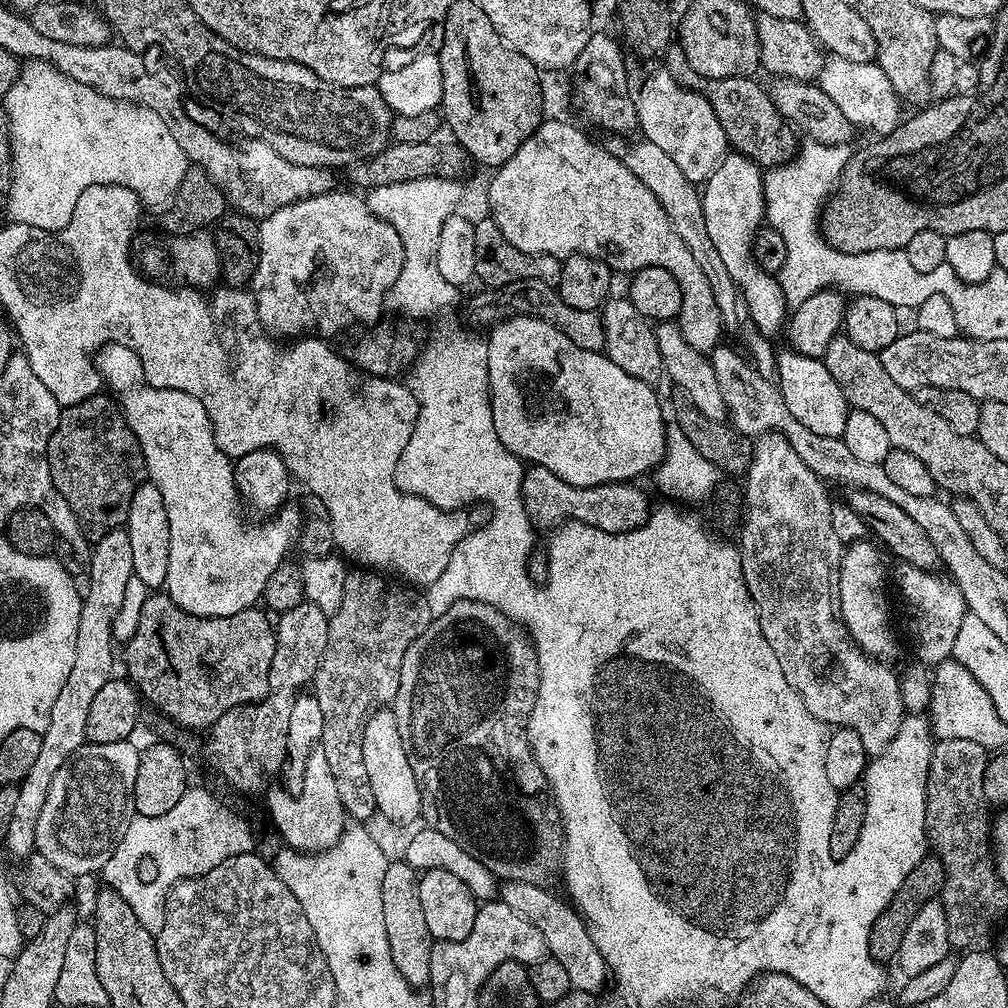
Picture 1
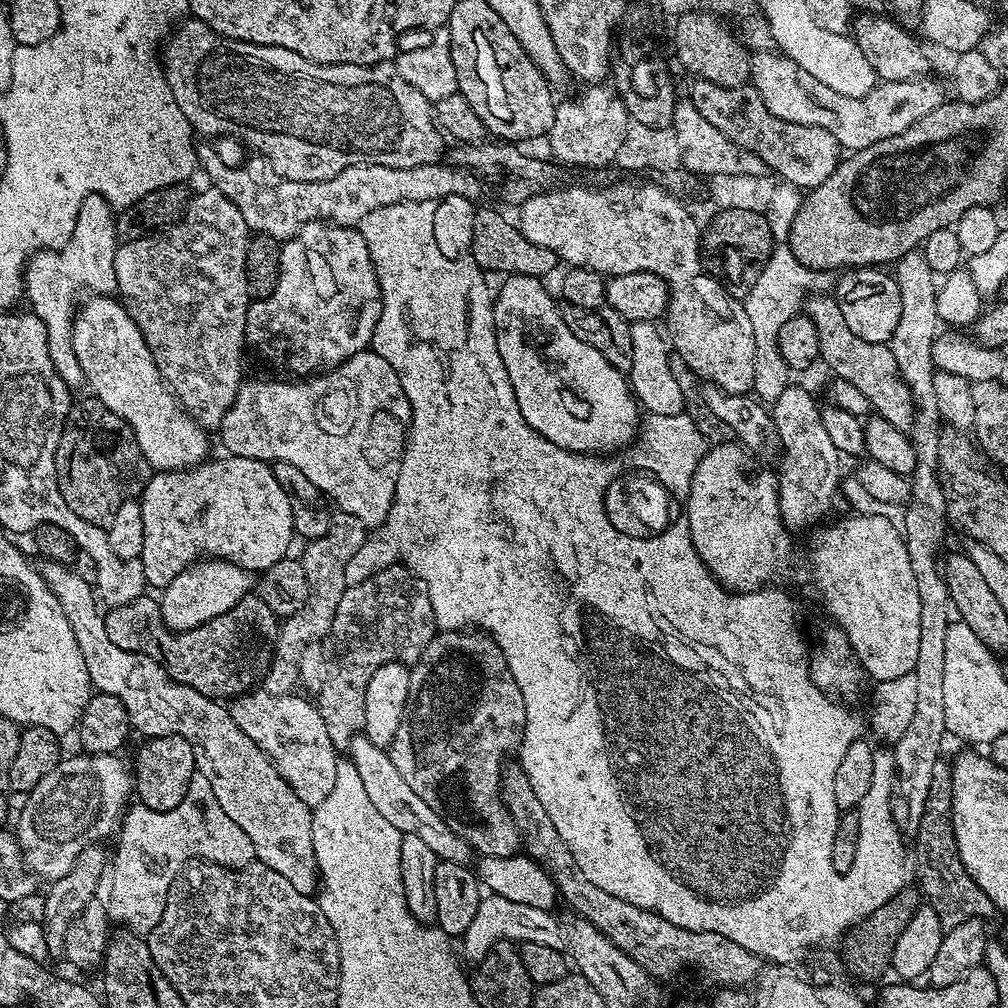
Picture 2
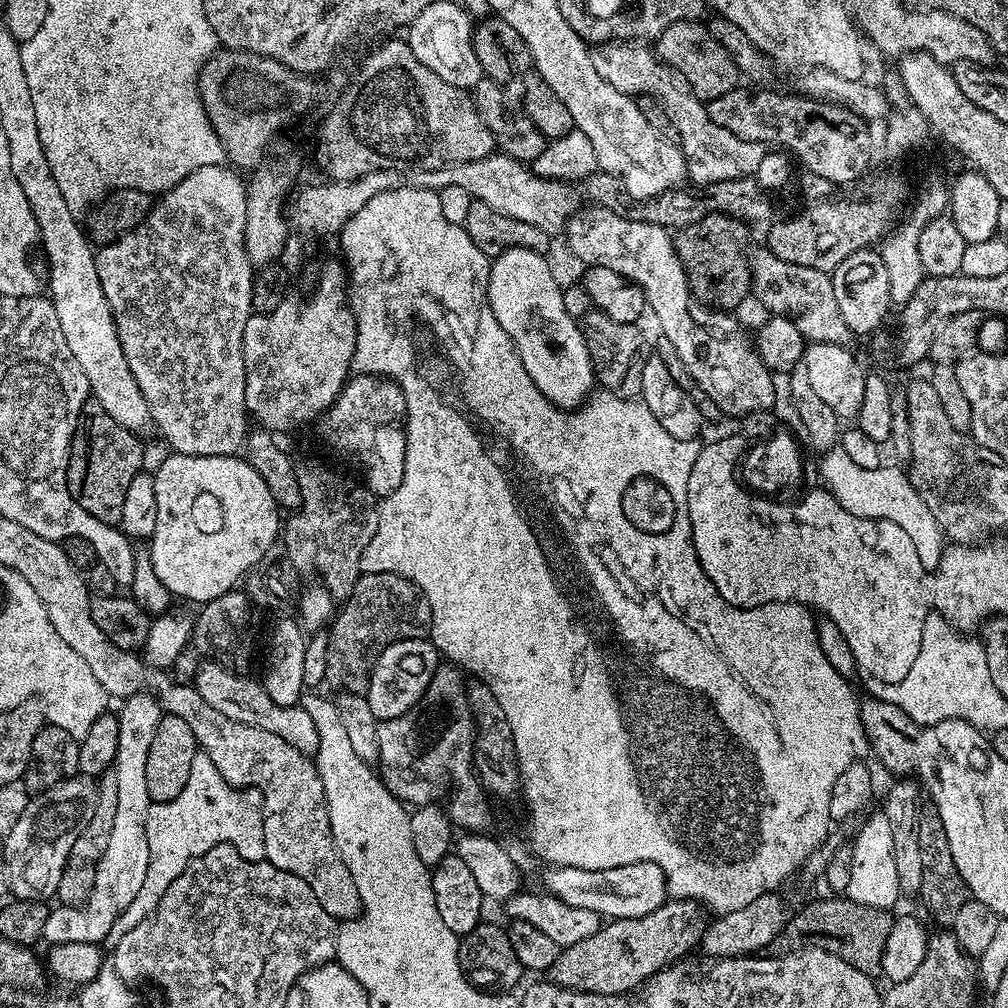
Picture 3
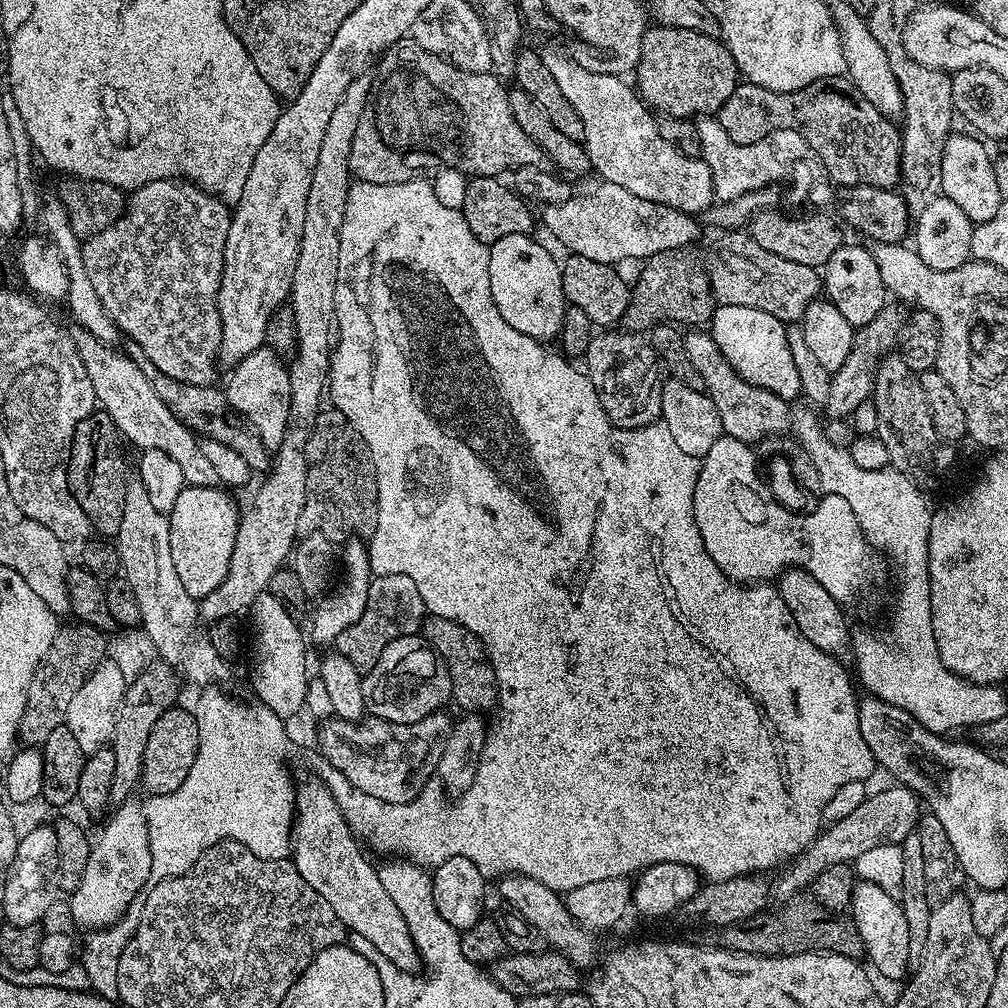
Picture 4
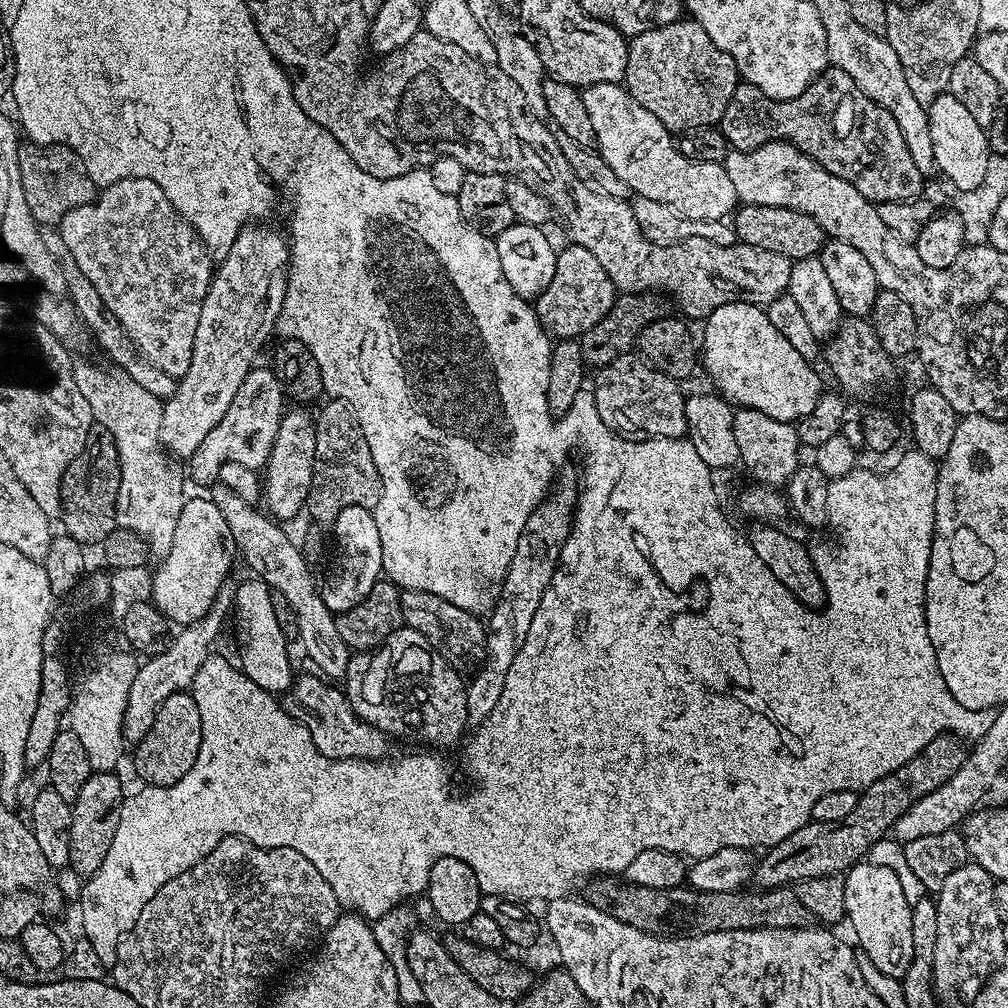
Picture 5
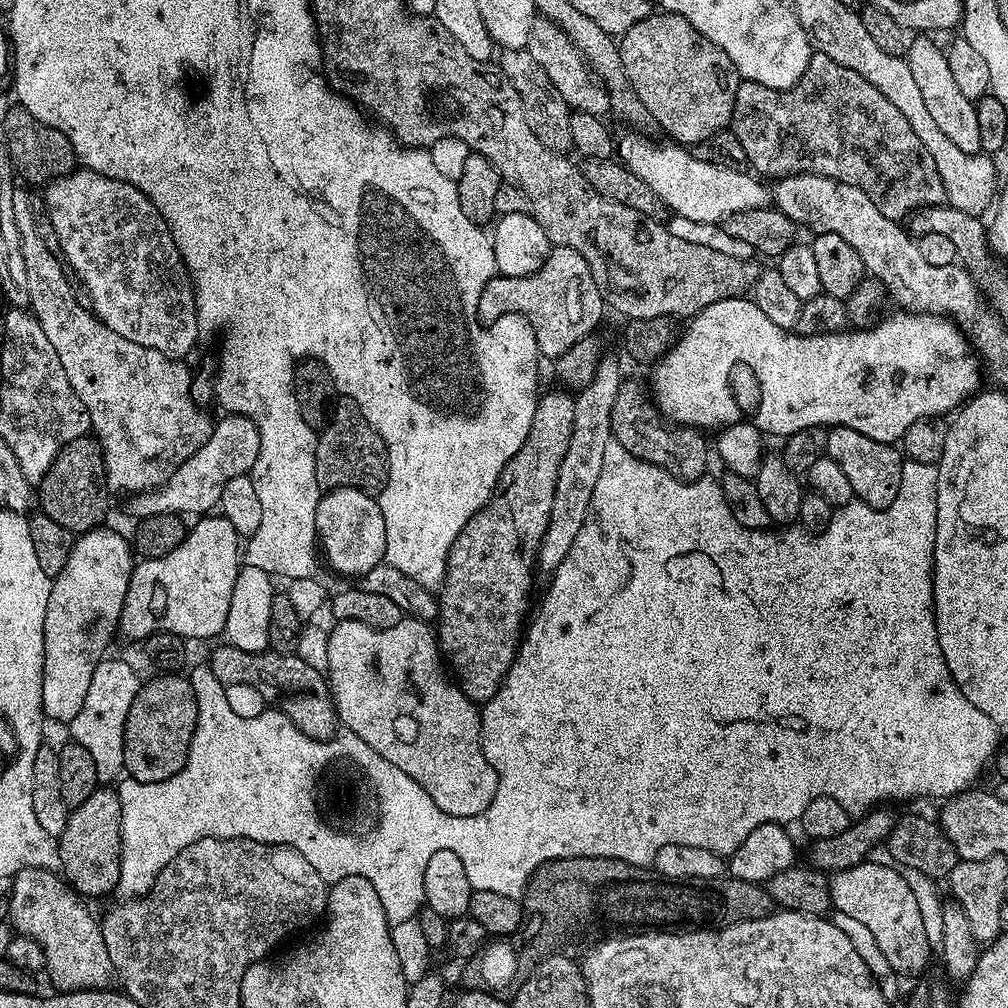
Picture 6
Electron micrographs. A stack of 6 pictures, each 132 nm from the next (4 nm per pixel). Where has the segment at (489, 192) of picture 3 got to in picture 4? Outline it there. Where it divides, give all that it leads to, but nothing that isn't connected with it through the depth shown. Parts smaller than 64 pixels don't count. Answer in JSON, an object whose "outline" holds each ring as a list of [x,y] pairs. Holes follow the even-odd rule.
{"outline":[[[597,183],[593,192],[574,194],[561,204],[549,204],[543,209],[548,232],[574,256],[594,258],[594,262],[619,265],[619,260],[647,261],[654,254],[695,245],[702,224],[691,212],[683,212],[646,198],[630,194],[623,186]]]}

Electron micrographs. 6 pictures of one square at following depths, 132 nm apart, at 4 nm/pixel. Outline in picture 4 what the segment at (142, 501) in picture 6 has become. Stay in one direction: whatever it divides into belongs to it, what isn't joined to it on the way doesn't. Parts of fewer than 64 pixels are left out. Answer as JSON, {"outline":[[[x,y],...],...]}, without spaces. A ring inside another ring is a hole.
{"outline":[[[270,347],[254,350],[242,362],[235,365],[232,377],[226,385],[229,406],[239,414],[263,438],[264,445],[274,450],[282,442],[288,429],[290,414],[290,378],[288,364]]]}

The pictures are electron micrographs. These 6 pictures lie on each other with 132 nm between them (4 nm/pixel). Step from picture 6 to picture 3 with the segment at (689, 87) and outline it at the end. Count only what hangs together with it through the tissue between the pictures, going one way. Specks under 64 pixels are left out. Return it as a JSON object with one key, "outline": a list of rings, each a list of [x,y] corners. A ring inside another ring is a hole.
{"outline":[[[701,21],[674,22],[666,26],[660,36],[655,37],[654,44],[655,55],[674,70],[678,70],[678,74],[685,76],[686,82],[690,82],[694,94],[702,102],[718,98],[718,94],[726,94],[741,83],[742,77],[734,58],[730,58],[722,42],[712,36],[711,27],[705,26]]]}

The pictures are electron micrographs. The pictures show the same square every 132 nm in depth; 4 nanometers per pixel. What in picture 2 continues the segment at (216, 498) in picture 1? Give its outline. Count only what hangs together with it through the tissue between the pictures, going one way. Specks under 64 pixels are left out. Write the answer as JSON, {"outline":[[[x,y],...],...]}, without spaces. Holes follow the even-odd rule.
{"outline":[[[108,294],[89,295],[72,319],[72,345],[87,387],[92,387],[89,388],[91,395],[128,423],[153,470],[179,472],[204,463],[209,455],[209,433],[185,412],[160,377],[142,330],[138,330],[132,315],[119,299]],[[204,558],[191,564],[174,582],[162,589],[159,597],[160,613],[166,626],[173,632],[185,632],[205,624],[207,620],[218,618],[218,614],[226,614],[242,597],[249,595],[254,588],[253,573],[226,560]]]}

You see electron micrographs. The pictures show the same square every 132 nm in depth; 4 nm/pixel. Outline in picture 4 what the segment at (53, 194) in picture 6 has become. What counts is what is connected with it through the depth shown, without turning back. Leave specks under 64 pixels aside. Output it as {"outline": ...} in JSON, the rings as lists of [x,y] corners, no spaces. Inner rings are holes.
{"outline":[[[155,180],[149,184],[135,189],[127,197],[126,211],[114,226],[106,226],[102,234],[94,234],[82,244],[82,262],[86,270],[86,278],[98,290],[98,298],[102,298],[102,306],[108,311],[108,317],[116,325],[121,333],[125,332],[128,340],[133,340],[142,346],[146,352],[146,358],[154,362],[154,366],[174,379],[188,384],[211,385],[216,379],[216,368],[218,369],[217,357],[220,355],[220,343],[222,342],[222,322],[216,305],[216,291],[222,278],[222,266],[224,265],[224,251],[226,250],[226,234],[230,230],[232,214],[229,205],[223,200],[211,196],[209,192],[203,191],[191,182],[175,180]]]}

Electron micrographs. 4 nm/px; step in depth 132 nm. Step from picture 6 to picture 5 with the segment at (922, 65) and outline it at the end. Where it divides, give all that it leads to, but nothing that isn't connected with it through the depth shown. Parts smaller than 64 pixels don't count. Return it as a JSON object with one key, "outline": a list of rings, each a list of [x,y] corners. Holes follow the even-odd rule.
{"outline":[[[948,91],[934,98],[934,102],[930,102],[926,107],[930,142],[934,146],[934,162],[939,175],[944,175],[953,184],[957,193],[974,190],[975,187],[980,186],[986,174],[990,153],[987,131],[974,122],[969,111]]]}

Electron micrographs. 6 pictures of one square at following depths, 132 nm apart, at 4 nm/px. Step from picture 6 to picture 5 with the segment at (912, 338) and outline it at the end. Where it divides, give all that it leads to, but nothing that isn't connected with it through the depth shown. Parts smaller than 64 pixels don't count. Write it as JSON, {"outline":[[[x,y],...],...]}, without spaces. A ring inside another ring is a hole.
{"outline":[[[734,302],[726,306],[718,306],[703,321],[704,340],[702,336],[702,368],[708,371],[712,379],[711,387],[723,396],[729,404],[742,408],[762,410],[762,414],[770,414],[770,418],[778,418],[782,422],[791,424],[802,419],[820,401],[826,385],[820,381],[818,373],[812,369],[813,365],[778,330],[770,323],[767,311],[758,304],[743,304]]]}

